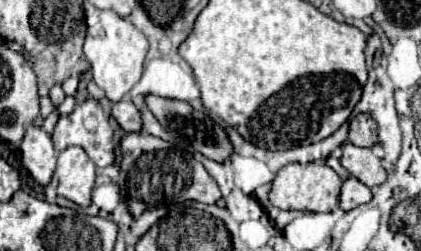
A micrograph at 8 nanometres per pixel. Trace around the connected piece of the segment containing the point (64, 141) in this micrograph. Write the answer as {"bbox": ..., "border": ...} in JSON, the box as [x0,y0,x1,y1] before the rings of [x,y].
{"bbox":[53,98,115,168],"border":[[[93,98],[77,104],[75,110],[67,116],[59,116],[59,122],[53,132],[53,146],[55,150],[65,150],[67,146],[81,146],[89,158],[99,168],[107,168],[115,162],[115,144],[113,144],[113,128],[109,126],[109,118],[105,116],[101,104]]]}

